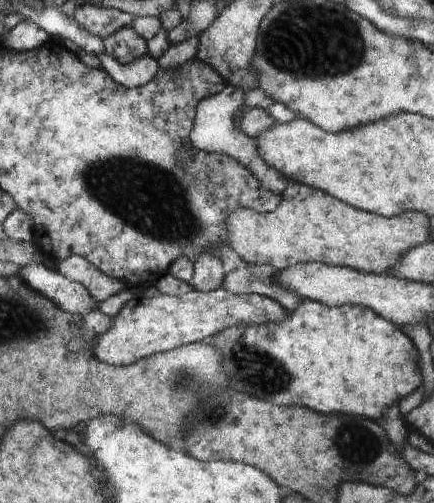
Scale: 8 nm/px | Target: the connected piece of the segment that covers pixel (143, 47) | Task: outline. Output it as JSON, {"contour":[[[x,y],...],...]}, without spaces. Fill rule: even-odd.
{"contour":[[[131,27],[121,28],[103,43],[106,54],[122,64],[131,63],[148,53],[146,41]]]}

